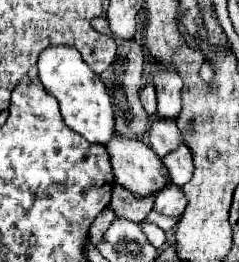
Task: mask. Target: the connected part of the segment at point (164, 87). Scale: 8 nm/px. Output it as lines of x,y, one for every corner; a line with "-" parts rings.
156,64
154,84
158,94
158,118
176,118
180,114
180,90
182,80
176,70
166,70

